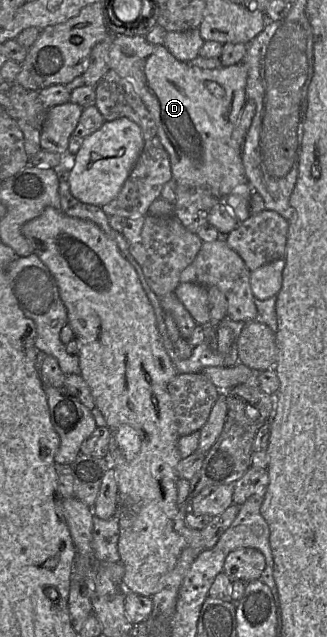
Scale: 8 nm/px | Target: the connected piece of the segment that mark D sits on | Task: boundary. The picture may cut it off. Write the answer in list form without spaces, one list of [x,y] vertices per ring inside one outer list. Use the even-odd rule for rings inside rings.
[[[117,34],[114,35],[113,42],[109,50],[108,64],[110,69],[114,70],[118,75],[130,80],[134,84],[138,95],[142,99],[143,103],[145,104],[155,123],[157,124],[157,136],[159,137],[161,144],[169,154],[172,180],[176,185],[182,184],[206,188],[211,191],[214,196],[223,200],[235,189],[235,187],[248,182],[248,178],[246,176],[244,165],[242,162],[242,147],[233,139],[232,136],[241,109],[246,102],[245,90],[247,82],[247,65],[243,61],[231,66],[221,66],[212,69],[203,69],[192,66],[187,62],[177,60],[164,44],[152,44],[143,35],[130,36],[126,34]]]

